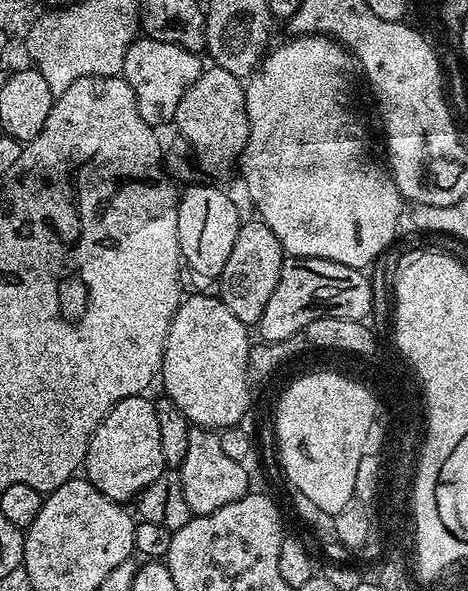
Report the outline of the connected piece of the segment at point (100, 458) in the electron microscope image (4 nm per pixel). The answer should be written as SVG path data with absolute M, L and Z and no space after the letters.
M147 394L126 397L100 422L84 458L83 474L106 497L121 505L135 500L159 475L165 474L156 404Z

